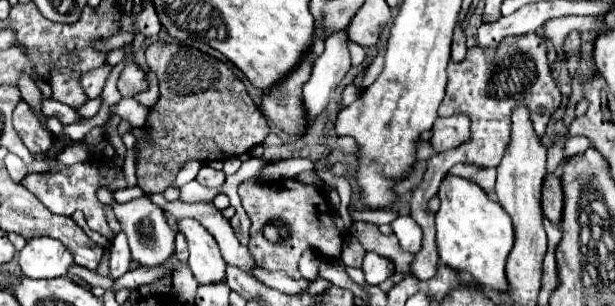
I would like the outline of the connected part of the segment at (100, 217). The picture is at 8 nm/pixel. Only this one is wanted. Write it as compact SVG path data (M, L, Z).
M91 161L79 162L68 169L60 171L60 173L32 173L32 175L26 175L22 179L22 185L32 191L38 199L46 199L44 205L48 205L48 209L56 215L72 215L76 209L84 211L86 215L86 221L88 221L88 227L98 231L100 235L104 235L108 241L114 239L114 233L112 229L108 227L108 221L106 221L106 209L104 205L96 199L96 189L100 185L106 185L106 181L98 177L98 171L92 167Z

